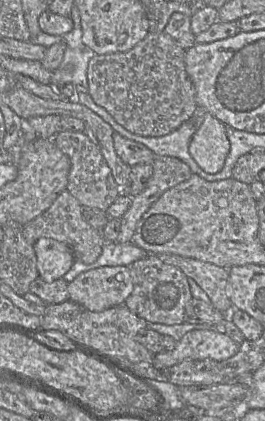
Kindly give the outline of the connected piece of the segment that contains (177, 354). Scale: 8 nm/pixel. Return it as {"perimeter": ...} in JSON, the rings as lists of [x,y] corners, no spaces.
{"perimeter":[[[195,329],[187,332],[172,351],[162,351],[152,360],[159,370],[187,360],[223,361],[238,352],[239,344],[225,333],[211,329]]]}

